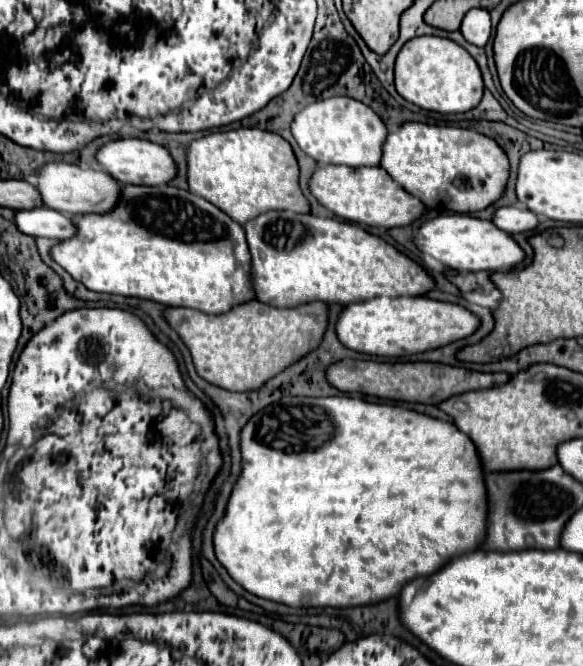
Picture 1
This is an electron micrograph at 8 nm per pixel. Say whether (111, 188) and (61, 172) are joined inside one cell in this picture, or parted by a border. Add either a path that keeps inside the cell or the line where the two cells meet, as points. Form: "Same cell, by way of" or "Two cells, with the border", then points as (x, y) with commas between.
Same cell, by way of (100, 196)

